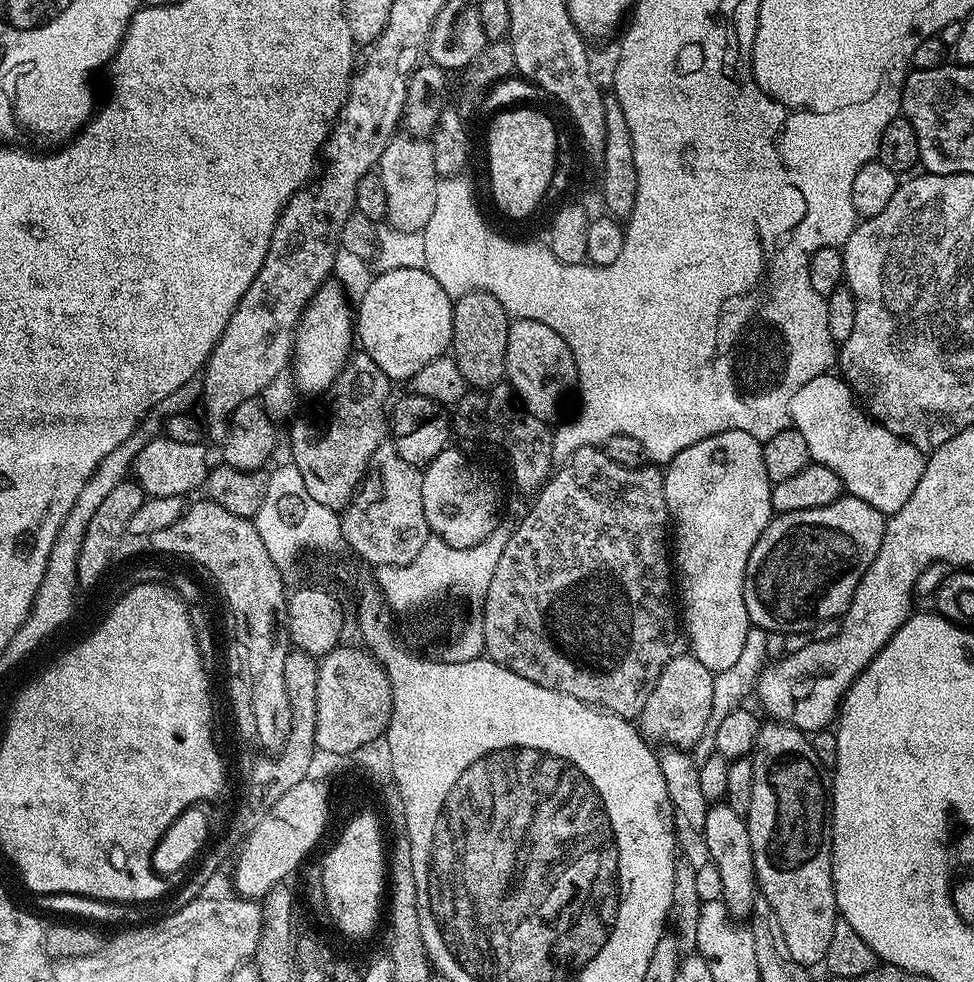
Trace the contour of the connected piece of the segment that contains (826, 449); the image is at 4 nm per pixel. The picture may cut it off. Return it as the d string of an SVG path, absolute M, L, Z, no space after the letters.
M839 375L810 378L810 382L794 394L790 424L800 431L802 438L806 438L813 461L860 460L860 500L882 513L902 510L906 498L914 494L914 486L918 486L922 478L925 453L873 420L848 381Z

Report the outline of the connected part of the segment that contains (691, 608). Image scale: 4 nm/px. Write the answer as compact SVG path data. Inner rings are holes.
M722 431L710 438L703 439L702 442L695 443L694 446L682 450L667 463L664 470L664 493L666 494L666 504L670 515L670 524L674 529L674 568L678 573L678 600L682 605L682 628L688 631L688 644L691 655L706 666L713 674L722 670L730 670L734 666L734 661L742 654L742 646L746 643L746 634L750 627L748 611L746 610L746 598L744 597L744 575L746 574L746 562L750 558L750 550L754 550L754 542L766 530L766 526L774 515L772 511L772 483L769 475L766 474L765 456L763 443L754 438L746 431Z

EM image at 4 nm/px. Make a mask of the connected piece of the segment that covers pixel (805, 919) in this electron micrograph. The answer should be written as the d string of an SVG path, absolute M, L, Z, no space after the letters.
M761 723L750 759L754 766L754 798L750 798L746 819L759 895L770 902L778 917L790 958L805 966L823 965L826 950L830 950L830 934L834 934L834 922L838 918L832 880L832 789L829 777L818 762L818 754L814 754L811 739L792 724Z

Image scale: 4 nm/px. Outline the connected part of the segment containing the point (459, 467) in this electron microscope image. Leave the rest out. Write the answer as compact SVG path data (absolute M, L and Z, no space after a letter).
M455 447L445 448L431 463L425 465L422 472L422 510L425 511L428 529L433 535L441 537L450 546L466 549L484 540L495 528L498 498L495 488L484 478L479 468L460 452L462 450L459 447Z

